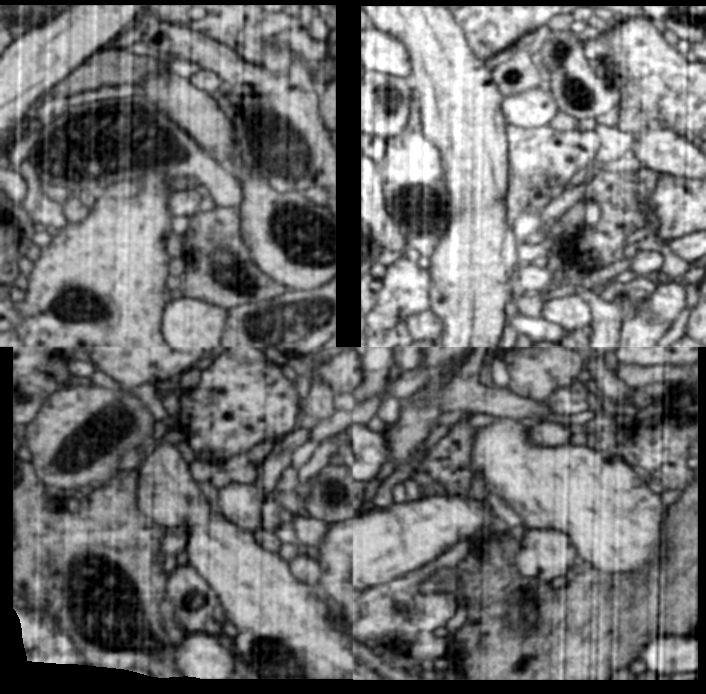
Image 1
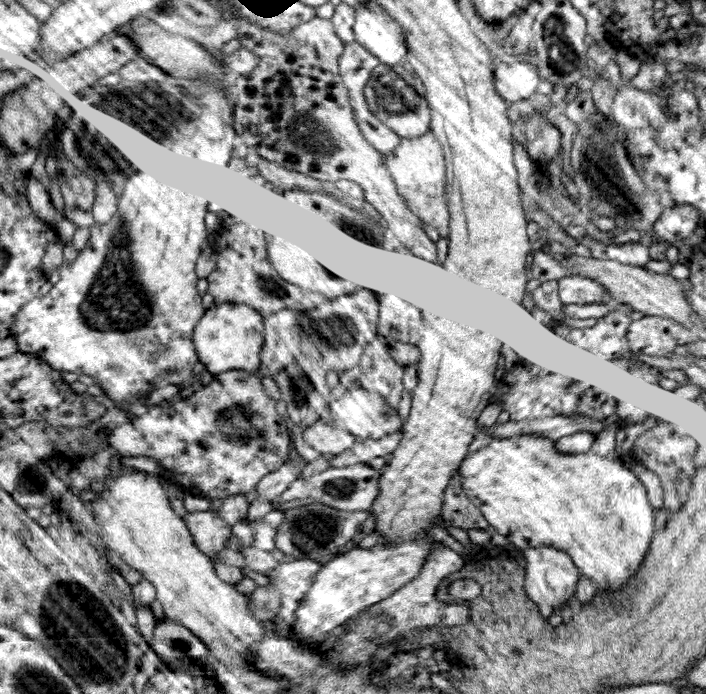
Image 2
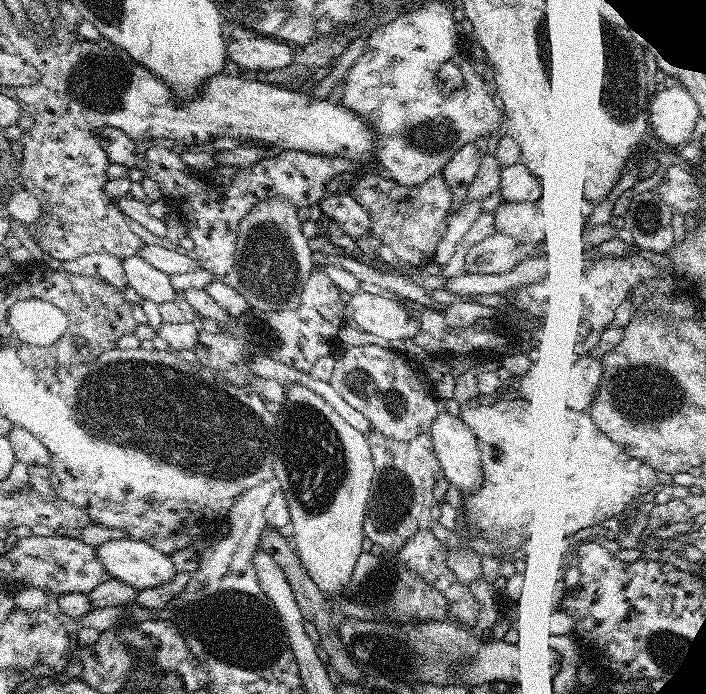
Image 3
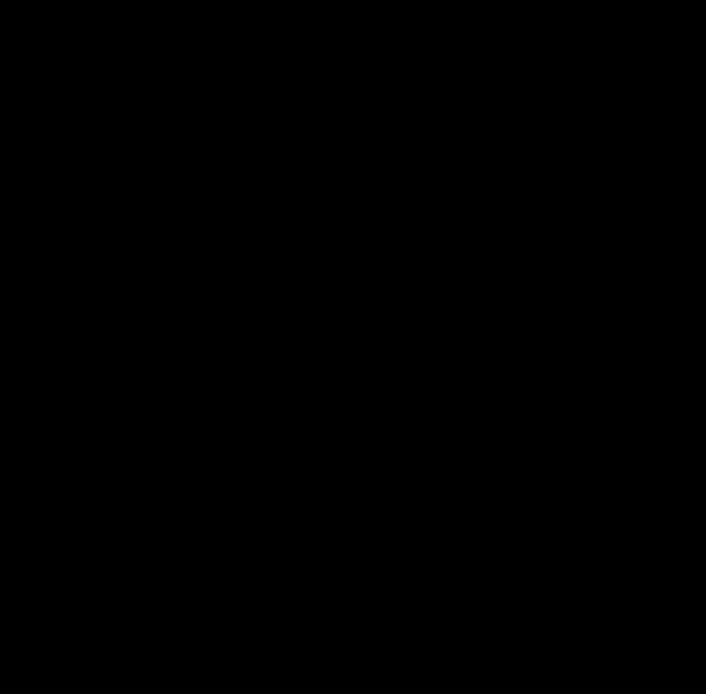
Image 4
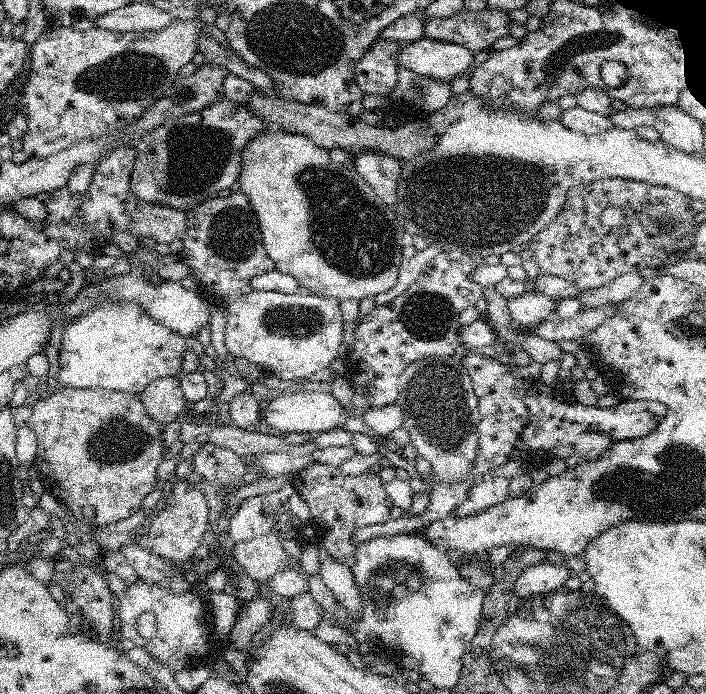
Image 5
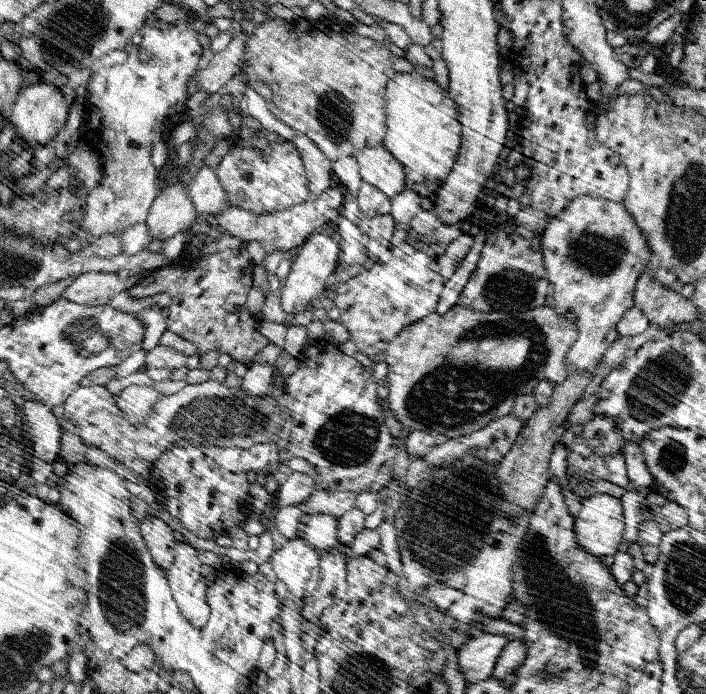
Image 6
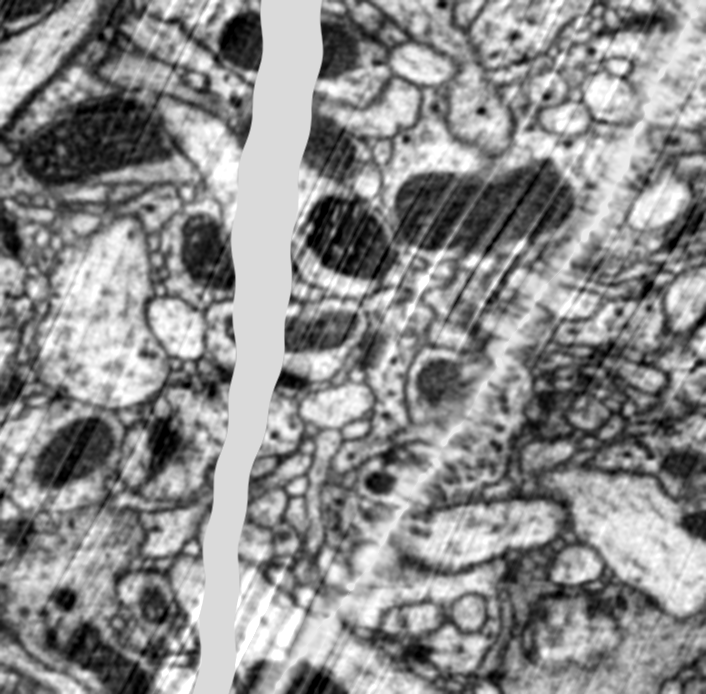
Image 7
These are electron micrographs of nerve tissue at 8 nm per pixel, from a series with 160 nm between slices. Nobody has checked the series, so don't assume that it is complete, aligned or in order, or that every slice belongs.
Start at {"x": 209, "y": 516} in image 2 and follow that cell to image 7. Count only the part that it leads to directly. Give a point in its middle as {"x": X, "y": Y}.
{"x": 253, "y": 544}

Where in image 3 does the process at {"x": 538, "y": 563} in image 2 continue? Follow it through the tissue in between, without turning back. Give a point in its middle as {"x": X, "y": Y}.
{"x": 261, "y": 54}

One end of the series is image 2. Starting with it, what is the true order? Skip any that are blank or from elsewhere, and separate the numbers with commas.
2, 1, 7, 3, 5, 6

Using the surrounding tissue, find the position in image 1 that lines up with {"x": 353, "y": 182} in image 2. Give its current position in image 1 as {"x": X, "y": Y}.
{"x": 312, "y": 193}

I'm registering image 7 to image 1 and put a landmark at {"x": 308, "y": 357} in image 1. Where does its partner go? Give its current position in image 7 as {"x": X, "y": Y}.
{"x": 311, "y": 382}

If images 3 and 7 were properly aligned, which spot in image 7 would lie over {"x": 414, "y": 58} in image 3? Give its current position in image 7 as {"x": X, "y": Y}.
{"x": 459, "y": 623}

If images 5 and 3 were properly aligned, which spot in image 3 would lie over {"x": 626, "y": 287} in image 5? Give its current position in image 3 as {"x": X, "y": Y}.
{"x": 67, "y": 254}

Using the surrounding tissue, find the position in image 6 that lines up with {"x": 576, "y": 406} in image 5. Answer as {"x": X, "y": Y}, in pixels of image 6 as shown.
{"x": 211, "y": 540}

